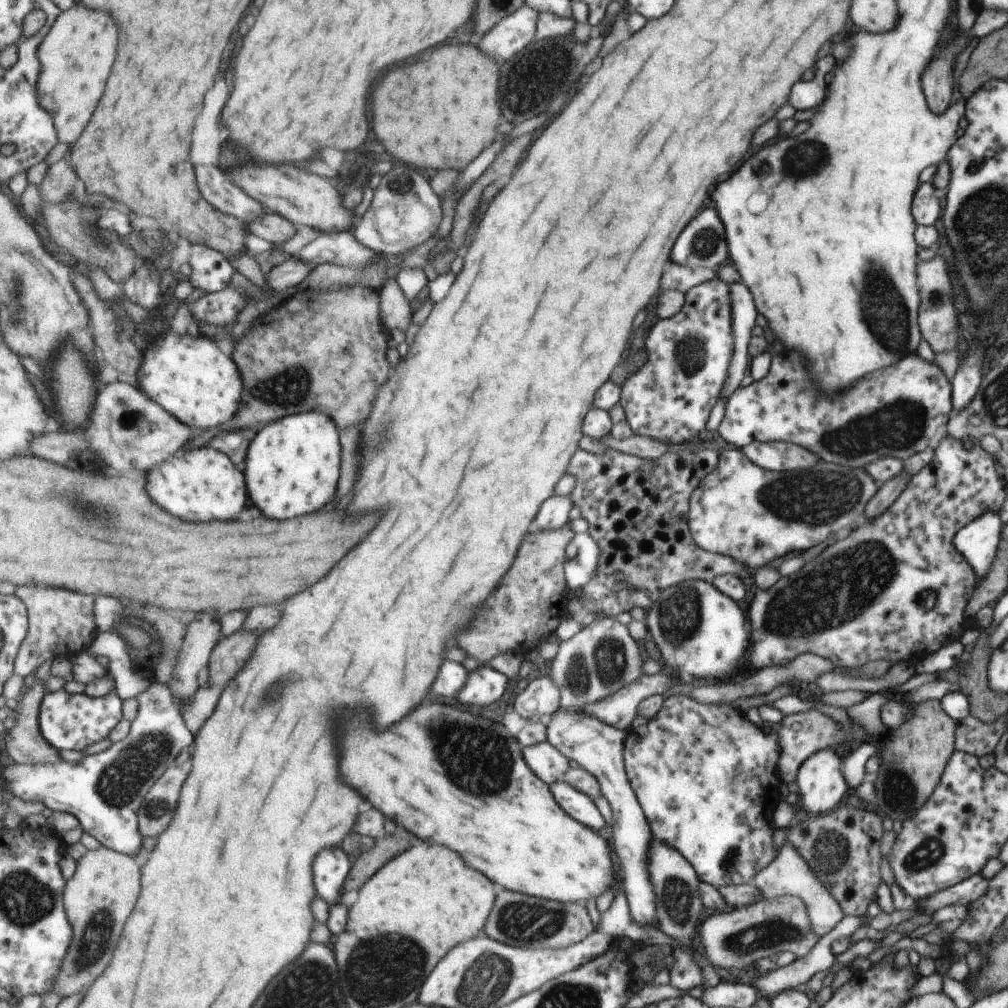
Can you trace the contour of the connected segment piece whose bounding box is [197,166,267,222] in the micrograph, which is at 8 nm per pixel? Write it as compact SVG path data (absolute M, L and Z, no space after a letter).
M199 166L197 168L197 182L201 186L201 194L205 194L207 202L213 202L213 206L228 215L237 217L242 222L247 222L265 214L257 200L247 196L241 188L237 188L221 168L217 166Z

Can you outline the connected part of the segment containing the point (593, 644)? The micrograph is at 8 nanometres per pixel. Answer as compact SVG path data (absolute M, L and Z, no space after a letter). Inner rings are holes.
M610 617L597 618L583 627L572 639L560 643L556 656L551 660L549 677L560 684L562 709L579 709L615 694L625 684L642 676L641 656L635 641L625 625Z

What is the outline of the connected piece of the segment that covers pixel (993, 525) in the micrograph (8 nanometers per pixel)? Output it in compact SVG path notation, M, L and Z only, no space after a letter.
M995 511L981 514L961 529L955 537L955 548L972 566L976 584L983 582L992 569L999 549L1001 520Z

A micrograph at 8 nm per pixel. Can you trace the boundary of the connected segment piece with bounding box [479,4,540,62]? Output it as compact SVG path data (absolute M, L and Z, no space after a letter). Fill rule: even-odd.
M529 4L518 8L483 37L481 50L503 62L521 52L535 40L539 11Z

